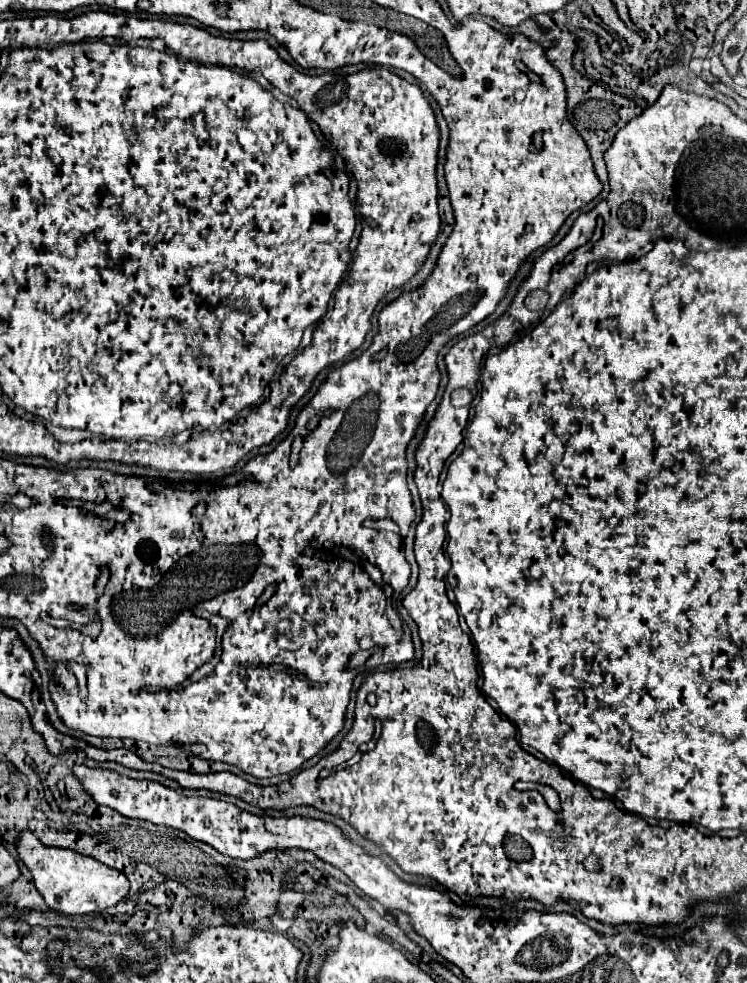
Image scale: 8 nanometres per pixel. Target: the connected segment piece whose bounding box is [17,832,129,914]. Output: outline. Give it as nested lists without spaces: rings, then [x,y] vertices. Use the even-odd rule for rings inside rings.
[[[33,832],[19,834],[19,856],[33,874],[35,888],[45,904],[63,914],[89,914],[115,906],[129,892],[129,880],[123,872],[69,848],[51,848],[39,842]]]

